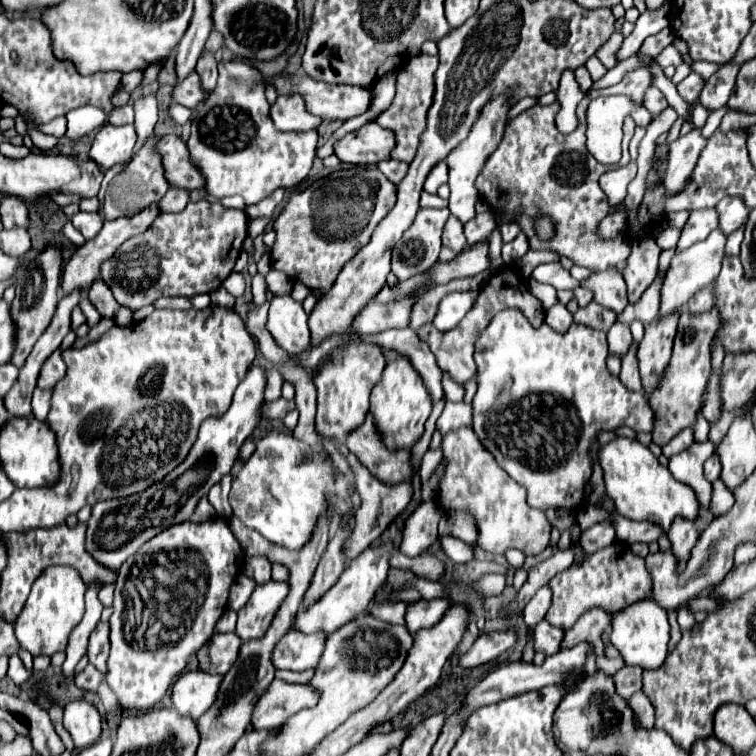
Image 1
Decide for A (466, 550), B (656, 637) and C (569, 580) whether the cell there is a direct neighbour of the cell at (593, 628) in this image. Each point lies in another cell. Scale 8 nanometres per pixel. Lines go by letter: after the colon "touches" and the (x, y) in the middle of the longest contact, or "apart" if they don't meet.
A: apart
B: touches (609, 623)
C: touches (585, 612)

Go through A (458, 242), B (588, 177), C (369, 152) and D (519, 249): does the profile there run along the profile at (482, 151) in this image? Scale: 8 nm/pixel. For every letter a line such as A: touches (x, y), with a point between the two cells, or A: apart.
A: touches (457, 217)
B: touches (485, 160)
C: apart
D: apart

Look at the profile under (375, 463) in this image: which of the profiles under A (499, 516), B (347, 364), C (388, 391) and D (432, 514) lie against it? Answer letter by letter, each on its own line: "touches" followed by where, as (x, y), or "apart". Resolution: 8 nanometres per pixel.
A: apart
B: touches (356, 427)
C: touches (383, 437)
D: apart

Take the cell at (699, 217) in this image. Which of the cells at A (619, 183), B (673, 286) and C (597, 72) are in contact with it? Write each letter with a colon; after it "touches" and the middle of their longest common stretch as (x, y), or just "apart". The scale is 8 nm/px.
A: apart
B: touches (697, 242)
C: apart

